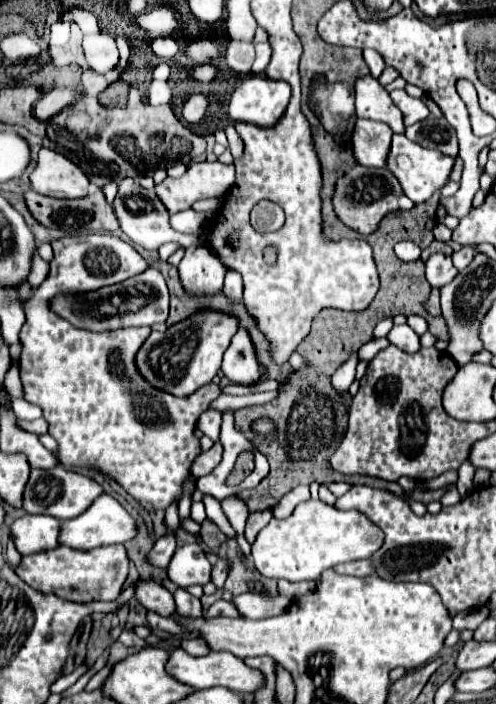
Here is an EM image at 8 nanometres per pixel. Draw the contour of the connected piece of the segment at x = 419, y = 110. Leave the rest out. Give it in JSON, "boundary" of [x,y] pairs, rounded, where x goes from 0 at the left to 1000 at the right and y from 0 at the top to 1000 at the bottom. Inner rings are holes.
{"boundary":[[[792,128],[788,142],[808,156],[817,179],[829,179],[829,176],[837,176],[845,170],[857,170],[865,165],[861,151],[845,139],[829,139],[817,128]]]}

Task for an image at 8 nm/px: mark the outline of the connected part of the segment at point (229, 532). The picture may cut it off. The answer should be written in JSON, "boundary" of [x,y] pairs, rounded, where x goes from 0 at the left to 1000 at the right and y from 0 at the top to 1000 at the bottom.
{"boundary":[[[413,705],[413,707],[409,707],[409,713],[413,713],[417,736],[421,736],[425,741],[433,741],[433,744],[442,747],[442,753],[446,753],[454,761],[462,761],[462,764],[474,764],[474,753],[466,750],[466,744],[462,744],[458,733],[450,730],[450,724],[446,724],[442,713],[438,713],[433,707],[421,707],[421,705]]]}

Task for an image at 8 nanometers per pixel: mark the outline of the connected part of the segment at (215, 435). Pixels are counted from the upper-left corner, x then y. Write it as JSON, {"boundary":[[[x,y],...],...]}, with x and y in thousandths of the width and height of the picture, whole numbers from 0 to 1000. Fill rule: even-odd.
{"boundary":[[[421,580],[421,582],[413,582],[413,585],[405,588],[405,594],[401,594],[401,599],[397,599],[397,608],[401,608],[413,619],[421,619],[425,625],[442,625],[446,591],[450,591],[450,588],[446,588],[442,582]]]}

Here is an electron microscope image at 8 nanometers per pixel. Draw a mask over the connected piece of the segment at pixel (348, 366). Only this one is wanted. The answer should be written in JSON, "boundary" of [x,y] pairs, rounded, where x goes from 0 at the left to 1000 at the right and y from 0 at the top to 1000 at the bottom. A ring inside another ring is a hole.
{"boundary":[[[708,503],[704,511],[667,534],[667,548],[688,560],[696,563],[704,548],[712,545],[716,540],[716,520],[720,520],[720,503]]]}

